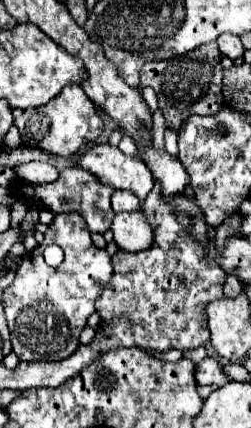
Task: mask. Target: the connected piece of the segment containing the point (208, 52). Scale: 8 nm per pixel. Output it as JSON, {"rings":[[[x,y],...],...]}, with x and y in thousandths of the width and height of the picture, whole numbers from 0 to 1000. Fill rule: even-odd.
{"rings":[[[861,100],[781,110],[757,124],[733,124],[669,143],[574,147],[558,166],[558,203],[606,203],[629,217],[629,250],[653,259],[661,301],[717,306],[733,292],[733,269],[853,269],[892,250],[884,227],[884,152],[876,114]],[[669,250],[749,250],[749,259],[669,255]]]}

